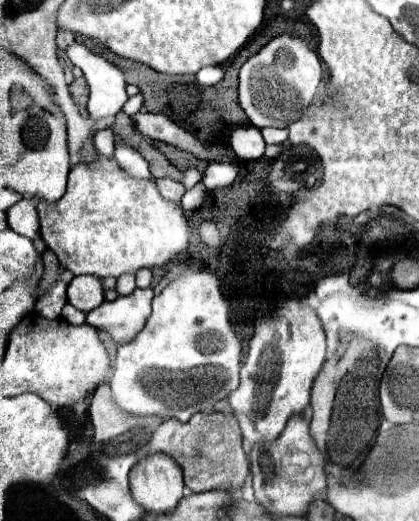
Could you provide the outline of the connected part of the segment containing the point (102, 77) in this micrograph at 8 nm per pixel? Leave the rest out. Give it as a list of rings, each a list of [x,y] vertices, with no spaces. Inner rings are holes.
[[[77,42],[67,48],[67,56],[73,62],[73,66],[85,72],[83,76],[89,84],[89,116],[93,120],[115,116],[127,102],[127,84],[123,72],[113,64],[105,64],[105,58],[93,52],[85,52],[85,46]]]

